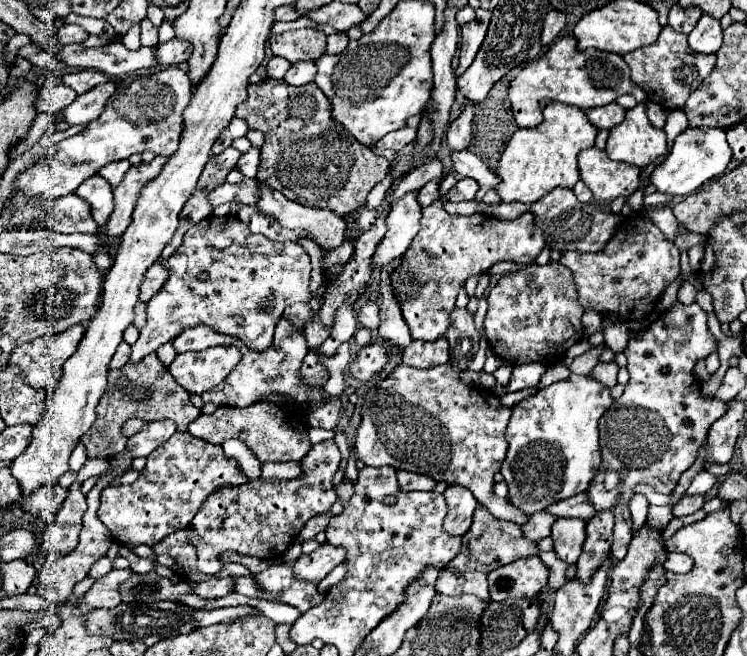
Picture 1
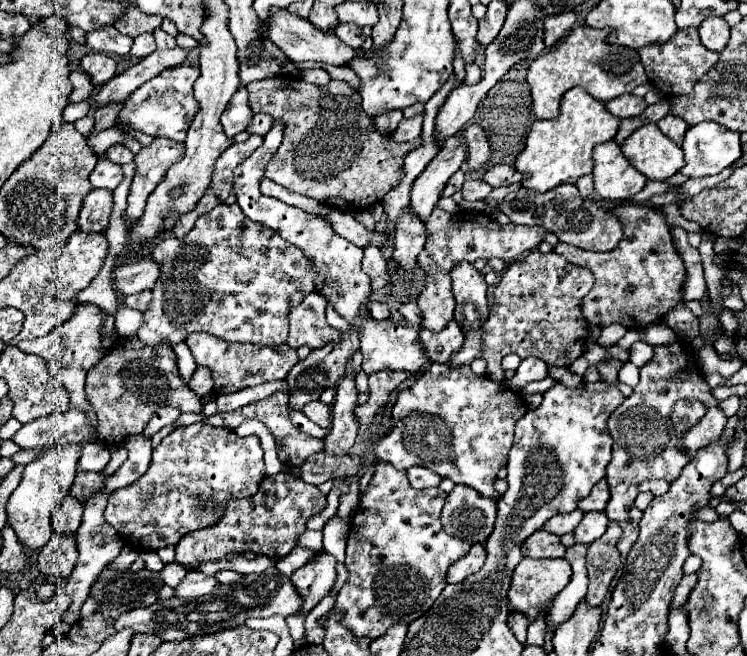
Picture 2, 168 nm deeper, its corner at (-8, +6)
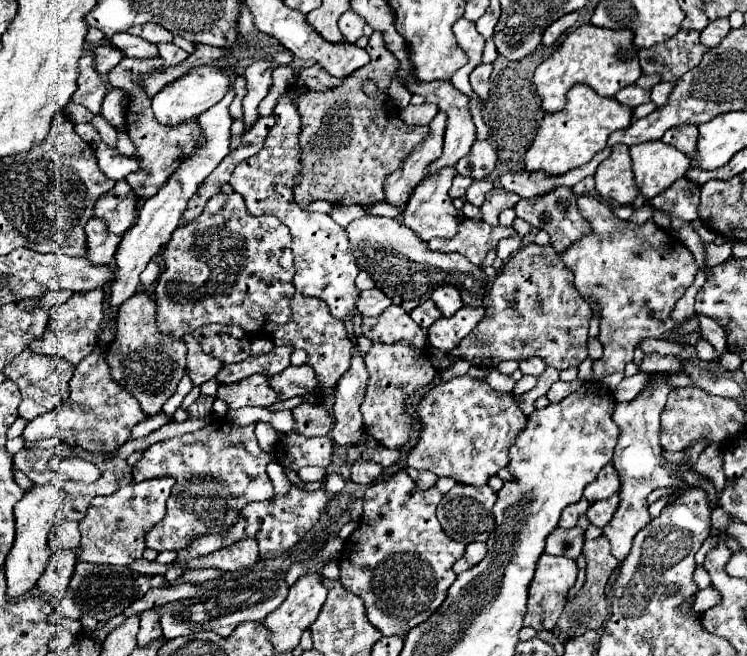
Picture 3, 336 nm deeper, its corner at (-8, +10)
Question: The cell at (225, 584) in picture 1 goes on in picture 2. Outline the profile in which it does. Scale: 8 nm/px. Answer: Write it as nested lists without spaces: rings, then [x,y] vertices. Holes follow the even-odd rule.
[[[191,570],[191,572],[187,572],[187,576],[181,580],[181,584],[175,588],[175,596],[193,600],[193,598],[207,596],[207,594],[211,594],[211,592],[217,592],[219,586],[221,586],[221,584],[215,580],[215,576],[205,576],[205,574],[199,572],[199,570]]]

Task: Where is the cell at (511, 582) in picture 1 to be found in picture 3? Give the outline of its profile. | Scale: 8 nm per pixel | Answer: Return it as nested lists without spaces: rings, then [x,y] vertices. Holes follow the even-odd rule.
[[[543,554],[535,566],[535,576],[529,584],[529,604],[527,604],[527,616],[525,616],[523,624],[535,628],[537,632],[553,630],[559,620],[559,614],[563,612],[563,608],[567,604],[567,592],[575,584],[575,578],[577,578],[575,560],[571,560],[567,556]]]

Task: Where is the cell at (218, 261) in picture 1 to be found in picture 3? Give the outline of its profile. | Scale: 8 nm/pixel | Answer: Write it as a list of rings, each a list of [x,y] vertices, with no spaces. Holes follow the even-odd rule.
[[[217,194],[213,196],[203,214],[185,226],[179,226],[167,246],[161,250],[165,270],[161,272],[153,300],[157,306],[155,326],[161,334],[183,338],[205,324],[239,326],[247,336],[269,338],[275,328],[285,326],[291,320],[291,298],[295,294],[293,286],[293,252],[291,236],[285,224],[279,224],[275,216],[251,216],[239,194]]]

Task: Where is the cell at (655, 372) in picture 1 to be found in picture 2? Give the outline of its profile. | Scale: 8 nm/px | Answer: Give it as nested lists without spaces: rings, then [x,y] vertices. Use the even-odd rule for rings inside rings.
[[[677,340],[669,346],[657,346],[653,360],[641,368],[641,380],[635,386],[633,394],[615,408],[607,422],[609,432],[613,436],[613,458],[607,466],[607,482],[611,490],[607,516],[611,522],[617,522],[623,530],[617,544],[621,556],[627,556],[627,552],[635,544],[639,520],[643,516],[639,508],[633,506],[639,494],[639,484],[643,480],[653,478],[663,478],[671,482],[677,480],[679,472],[685,468],[685,464],[693,460],[699,448],[711,444],[711,440],[719,440],[725,422],[727,416],[717,408],[717,400],[711,396],[711,388],[707,386],[707,382],[703,382],[703,376],[695,366],[695,354],[687,348],[687,342]],[[681,372],[689,372],[691,382],[681,382]],[[677,400],[701,400],[707,406],[707,414],[703,416],[703,420],[683,438],[675,436],[675,428],[669,418],[671,408]]]

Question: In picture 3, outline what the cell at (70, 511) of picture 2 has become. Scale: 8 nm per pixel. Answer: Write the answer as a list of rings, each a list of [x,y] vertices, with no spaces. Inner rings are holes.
[[[63,520],[49,534],[49,548],[51,550],[55,550],[55,548],[77,548],[79,540],[81,540],[79,522]]]

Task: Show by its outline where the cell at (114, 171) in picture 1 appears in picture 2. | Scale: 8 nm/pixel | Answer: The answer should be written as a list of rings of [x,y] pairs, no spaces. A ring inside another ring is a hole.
[[[115,144],[115,146],[111,146],[111,148],[107,150],[107,158],[109,158],[111,162],[123,166],[123,164],[127,164],[127,162],[133,160],[133,152],[131,152],[129,148],[125,148],[123,144]]]

